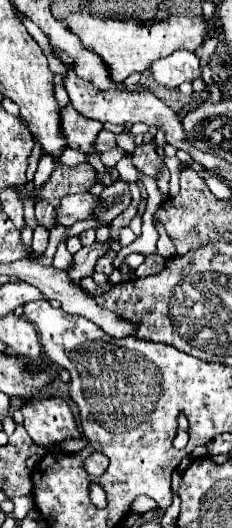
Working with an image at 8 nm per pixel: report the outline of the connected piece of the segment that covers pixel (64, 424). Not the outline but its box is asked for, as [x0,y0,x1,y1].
[22,397,80,447]

